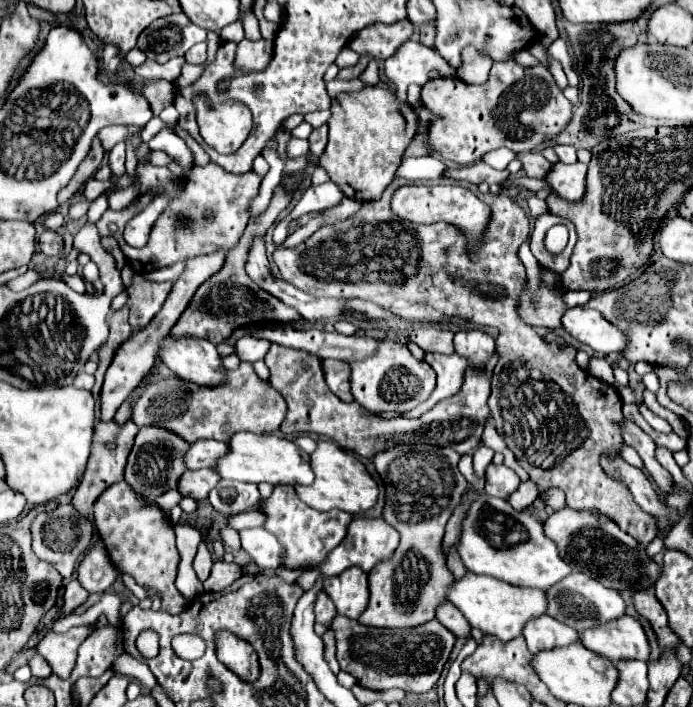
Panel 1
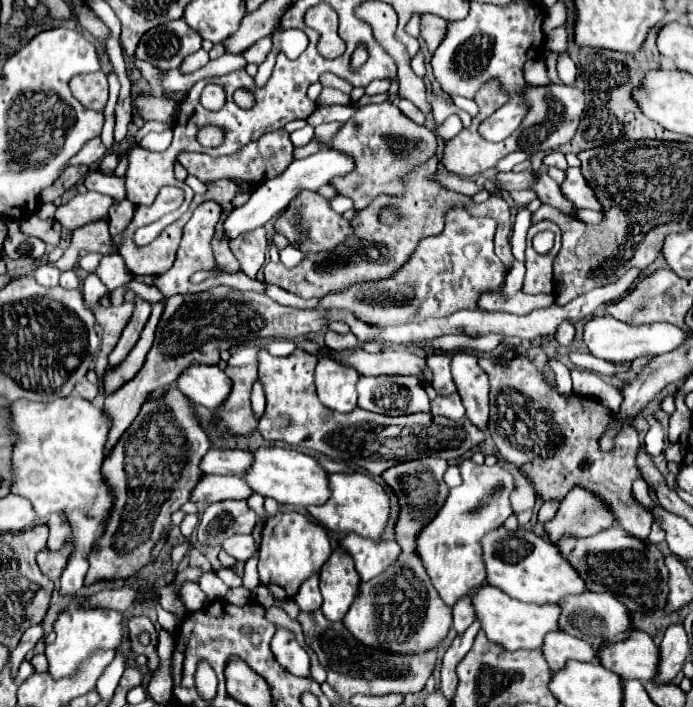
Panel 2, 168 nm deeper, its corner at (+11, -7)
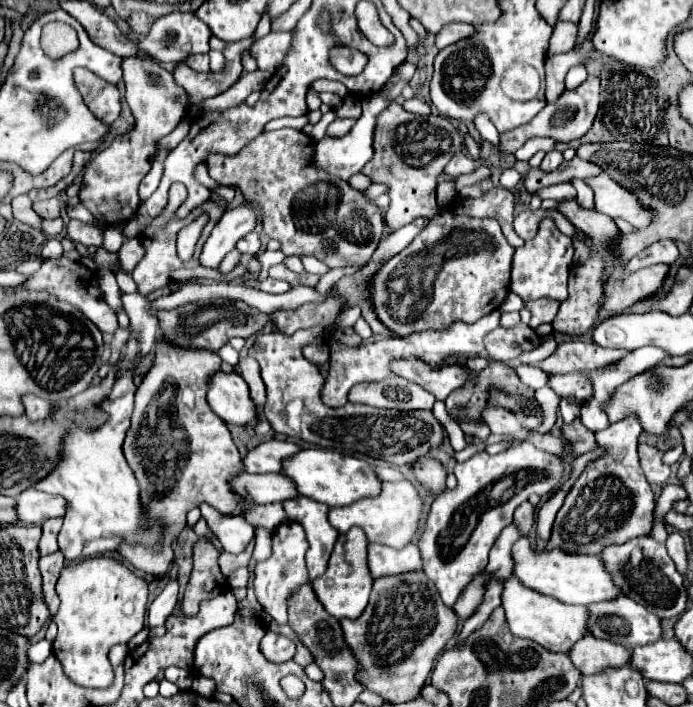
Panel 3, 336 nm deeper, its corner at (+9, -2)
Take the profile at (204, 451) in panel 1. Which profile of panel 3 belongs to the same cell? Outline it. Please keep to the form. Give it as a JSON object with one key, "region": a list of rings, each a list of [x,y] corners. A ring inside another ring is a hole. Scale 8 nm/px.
{"region":[[[263,441],[257,447],[253,447],[245,457],[243,457],[243,469],[247,473],[277,473],[281,471],[281,461],[287,455],[293,455],[299,447],[289,441]]]}

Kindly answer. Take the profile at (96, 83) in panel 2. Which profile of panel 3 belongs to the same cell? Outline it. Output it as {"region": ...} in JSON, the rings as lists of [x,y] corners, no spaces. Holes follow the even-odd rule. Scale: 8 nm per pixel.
{"region":[[[77,67],[73,71],[75,85],[85,101],[85,105],[105,123],[113,123],[119,117],[119,91],[109,81],[97,77],[85,67]]]}

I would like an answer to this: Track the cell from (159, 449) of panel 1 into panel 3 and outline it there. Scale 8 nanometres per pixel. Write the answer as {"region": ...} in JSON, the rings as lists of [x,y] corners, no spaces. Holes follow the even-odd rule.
{"region":[[[159,341],[155,347],[155,363],[151,371],[145,375],[143,383],[137,387],[135,393],[135,407],[131,417],[131,427],[125,435],[123,453],[131,467],[131,471],[137,477],[143,505],[149,511],[149,521],[157,519],[161,523],[161,539],[163,547],[161,551],[155,551],[143,543],[121,543],[119,549],[115,549],[127,563],[131,563],[135,569],[145,571],[149,575],[161,575],[169,569],[169,563],[173,561],[173,541],[185,527],[187,511],[197,507],[201,501],[207,501],[211,507],[215,507],[221,513],[231,513],[237,503],[237,495],[229,487],[229,479],[237,475],[241,467],[241,455],[231,439],[231,433],[227,425],[211,411],[207,405],[205,393],[207,393],[207,381],[209,377],[219,371],[221,357],[211,351],[183,351],[177,347],[171,347],[165,341]]]}

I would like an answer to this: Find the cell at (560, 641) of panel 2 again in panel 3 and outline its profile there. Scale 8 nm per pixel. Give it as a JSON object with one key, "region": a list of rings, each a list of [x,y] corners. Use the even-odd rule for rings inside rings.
{"region":[[[585,635],[569,649],[569,657],[583,675],[593,675],[595,671],[601,671],[603,667],[627,665],[631,651],[611,641],[595,639],[593,635]]]}

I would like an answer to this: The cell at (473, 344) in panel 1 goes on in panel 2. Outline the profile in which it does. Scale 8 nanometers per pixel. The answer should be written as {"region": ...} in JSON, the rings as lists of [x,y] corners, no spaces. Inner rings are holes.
{"region":[[[455,352],[451,358],[451,374],[457,384],[457,392],[467,410],[467,418],[487,432],[489,424],[489,382],[487,374],[479,368],[477,356],[467,352]]]}

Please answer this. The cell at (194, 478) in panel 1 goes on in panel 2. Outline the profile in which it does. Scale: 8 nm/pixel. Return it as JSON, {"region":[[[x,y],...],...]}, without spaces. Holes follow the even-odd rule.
{"region":[[[207,474],[191,494],[191,502],[221,502],[221,500],[247,500],[255,494],[241,476],[213,476]]]}

